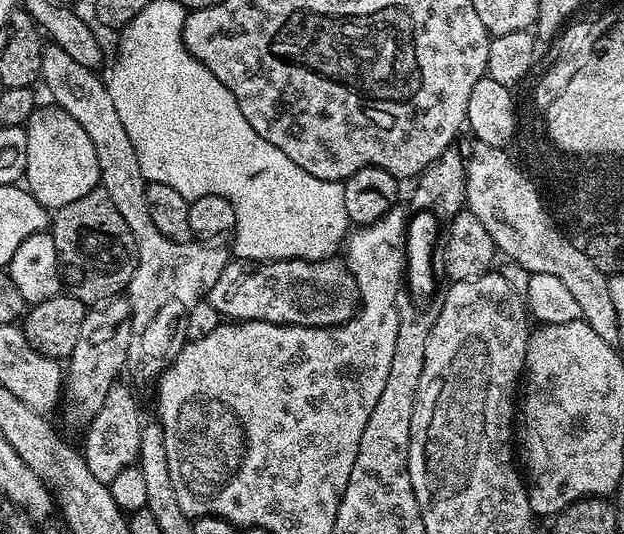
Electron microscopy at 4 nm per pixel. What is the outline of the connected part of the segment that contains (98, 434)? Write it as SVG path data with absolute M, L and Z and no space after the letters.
M116 383L109 395L105 395L105 403L101 403L101 411L91 420L82 434L81 452L89 471L93 471L96 479L110 483L121 475L121 471L132 463L138 462L141 447L141 431L144 422L139 421L139 401L123 386Z

